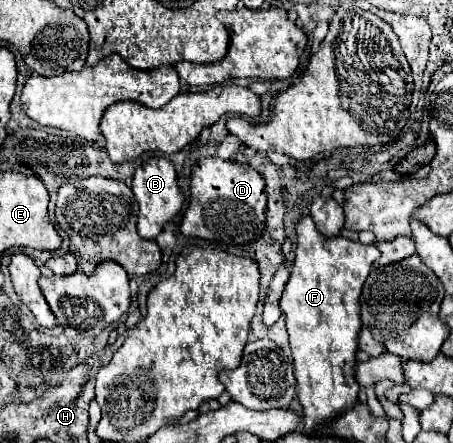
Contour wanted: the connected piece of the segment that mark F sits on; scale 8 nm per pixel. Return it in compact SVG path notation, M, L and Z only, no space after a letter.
M302 215L296 223L296 235L294 263L280 297L280 309L290 339L304 423L316 427L316 423L334 419L358 399L358 383L352 369L358 351L358 331L362 327L358 299L380 251L376 245L364 245L340 235L324 237L310 215Z

